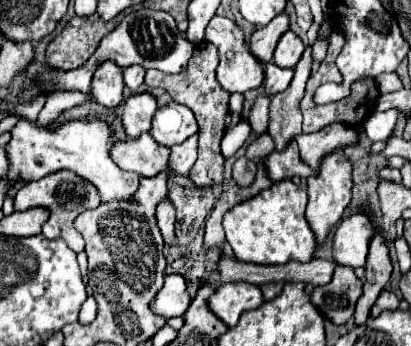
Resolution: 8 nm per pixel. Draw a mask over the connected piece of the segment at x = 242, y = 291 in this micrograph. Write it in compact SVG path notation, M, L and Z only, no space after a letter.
M243 281L221 285L209 299L211 311L215 311L215 315L229 327L235 327L235 323L239 323L243 311L255 309L261 303L263 303L261 287Z

